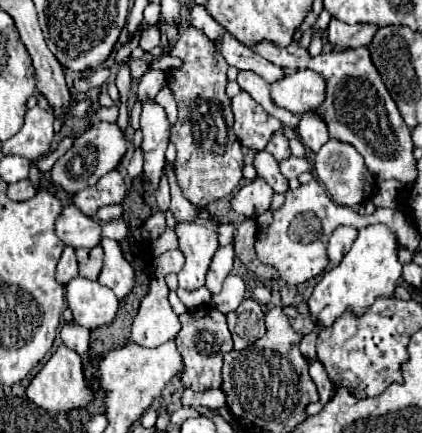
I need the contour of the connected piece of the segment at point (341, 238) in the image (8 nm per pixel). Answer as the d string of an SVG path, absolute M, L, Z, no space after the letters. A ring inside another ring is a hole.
M337 227L333 231L327 245L327 255L329 255L331 265L341 263L341 257L345 257L345 253L349 251L349 245L353 245L355 239L357 239L357 229L353 227Z

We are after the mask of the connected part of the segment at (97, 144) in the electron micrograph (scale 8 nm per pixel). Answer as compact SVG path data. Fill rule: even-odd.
M97 123L89 127L85 133L81 133L75 143L61 155L55 165L51 167L51 181L59 187L63 187L67 193L77 193L85 187L95 185L105 173L119 167L123 155L127 151L127 141L121 133L121 129L115 123Z

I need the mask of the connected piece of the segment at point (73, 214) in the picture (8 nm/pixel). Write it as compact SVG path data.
M69 203L55 223L57 237L75 249L97 247L101 241L101 223L83 215L73 203Z

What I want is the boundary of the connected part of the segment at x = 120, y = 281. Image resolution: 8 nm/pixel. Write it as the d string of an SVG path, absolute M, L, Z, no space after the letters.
M103 239L101 247L105 251L105 263L103 263L103 269L101 269L101 275L97 281L101 285L109 287L119 299L123 299L133 289L135 271L131 267L131 263L123 257L123 251L117 241Z

